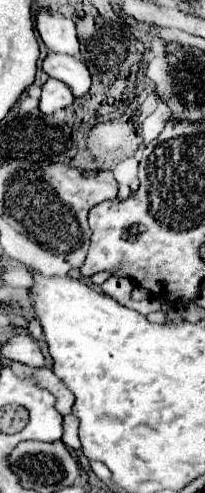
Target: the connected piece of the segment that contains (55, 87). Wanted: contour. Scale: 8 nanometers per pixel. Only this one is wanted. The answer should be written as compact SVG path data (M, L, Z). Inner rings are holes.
M49 78L43 88L41 88L41 100L39 100L39 110L43 114L51 114L59 108L67 108L73 102L71 90L65 86L61 80Z

